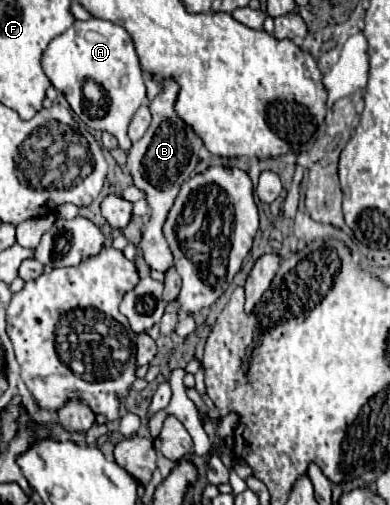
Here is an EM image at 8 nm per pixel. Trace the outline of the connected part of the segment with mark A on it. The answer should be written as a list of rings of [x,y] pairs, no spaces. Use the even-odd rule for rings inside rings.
[[[89,18],[87,22],[75,20],[69,30],[65,30],[61,36],[57,36],[49,48],[43,54],[43,70],[55,90],[63,92],[73,112],[93,130],[103,130],[113,134],[121,148],[127,150],[127,142],[131,144],[127,136],[129,120],[133,118],[135,110],[145,104],[147,92],[141,78],[141,64],[133,46],[131,36],[125,28],[101,20],[101,18]],[[95,80],[103,92],[105,92],[105,106],[99,104],[85,104],[83,98],[83,82]]]

